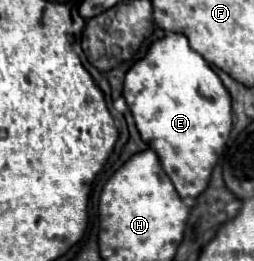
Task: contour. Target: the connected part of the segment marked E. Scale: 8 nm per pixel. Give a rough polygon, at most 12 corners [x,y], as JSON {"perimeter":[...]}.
{"perimeter":[[181,33],[125,73],[179,197],[209,183],[231,95]]}

